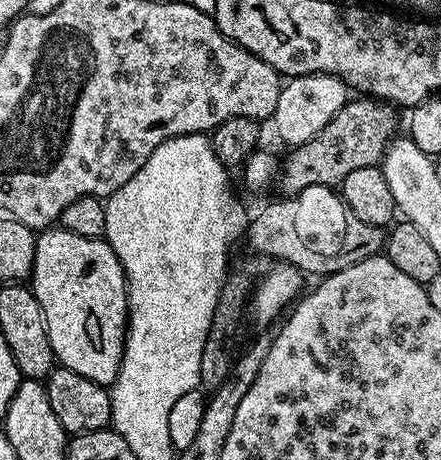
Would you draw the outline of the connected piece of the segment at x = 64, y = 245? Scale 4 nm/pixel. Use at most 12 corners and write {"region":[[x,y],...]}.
{"region":[[40,232],[29,287],[55,360],[117,379],[127,277],[103,239]]}

